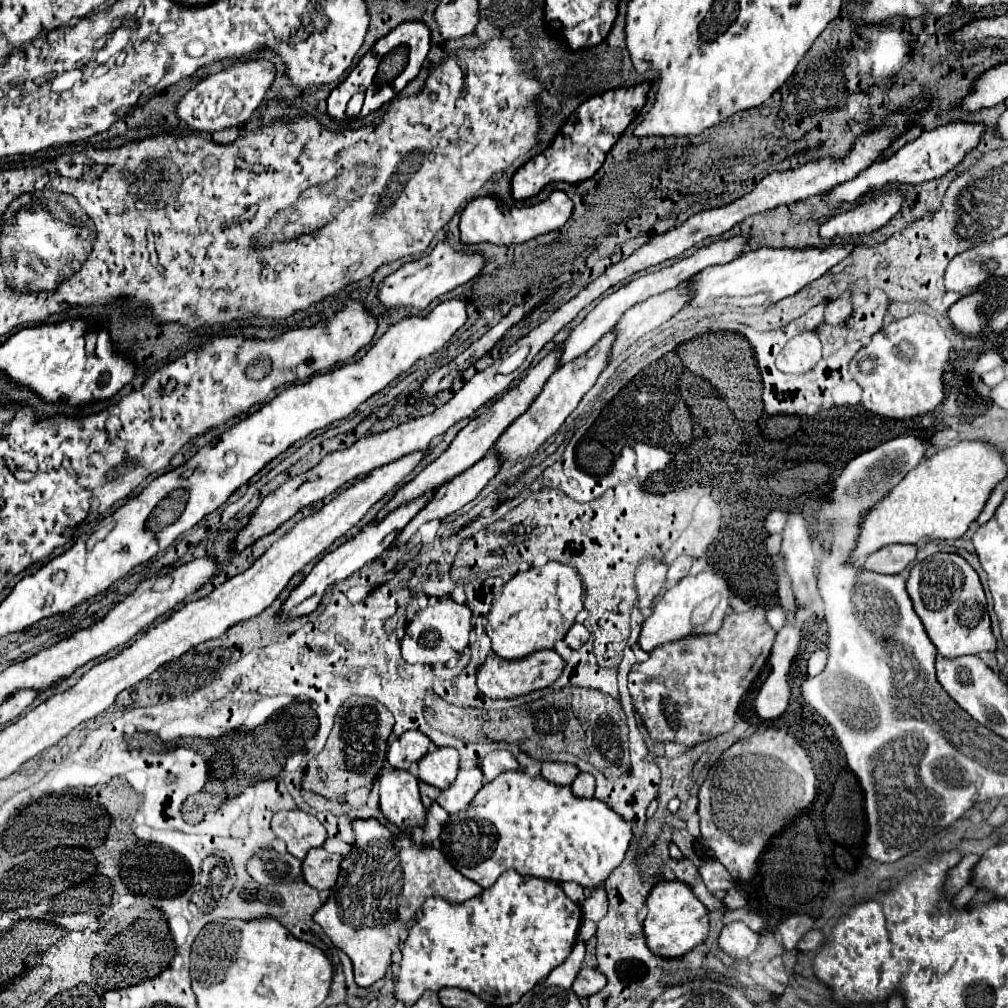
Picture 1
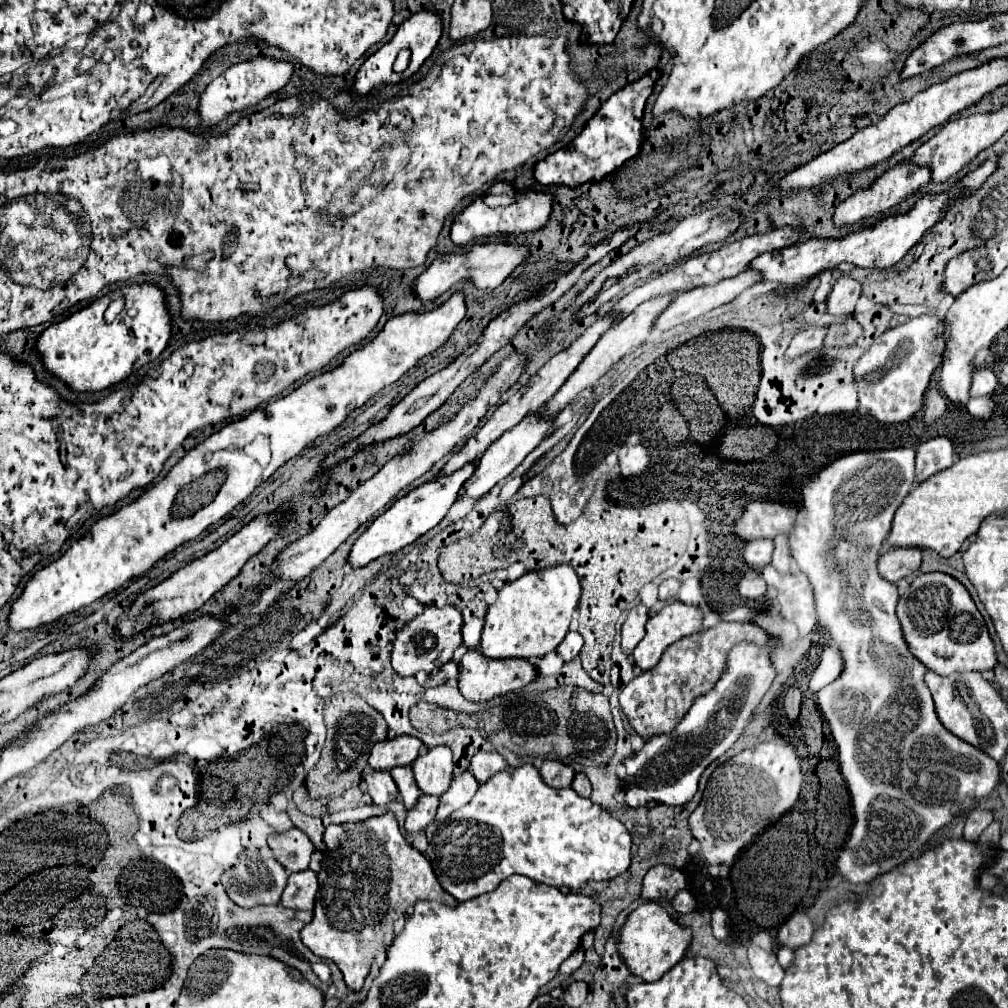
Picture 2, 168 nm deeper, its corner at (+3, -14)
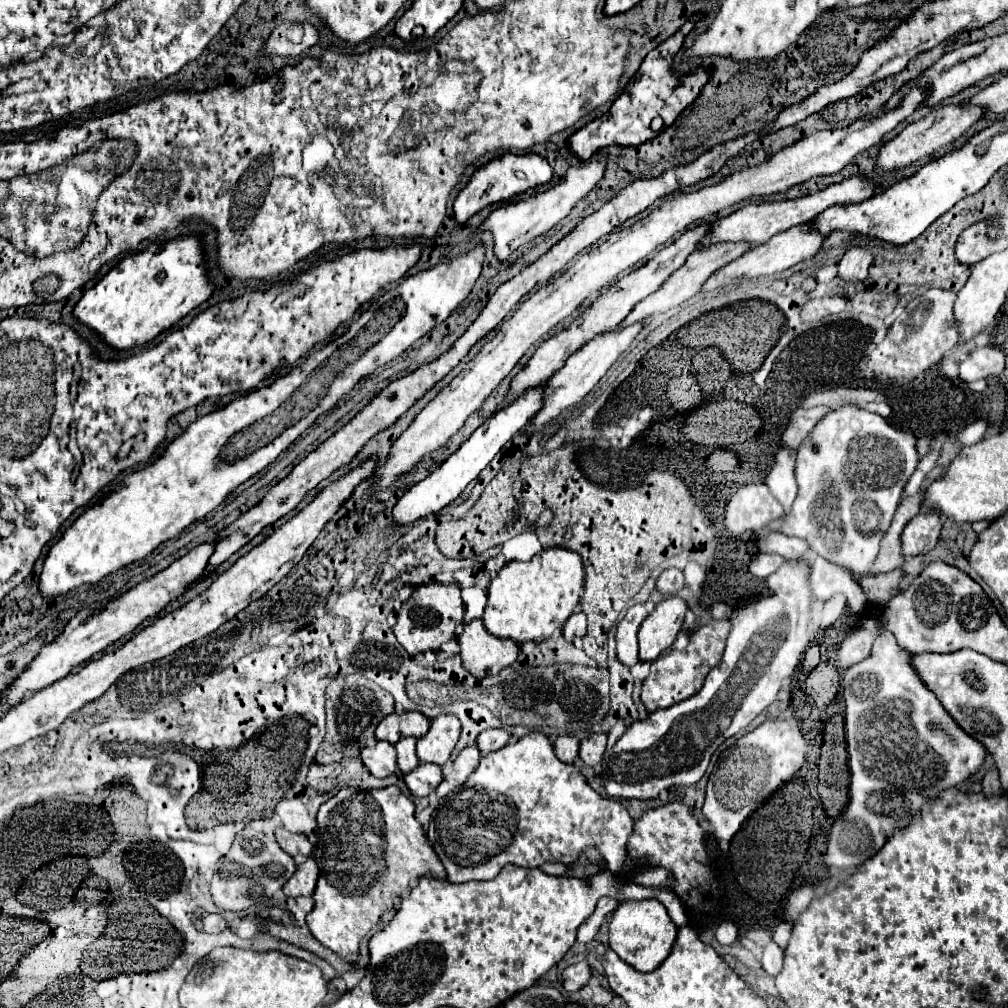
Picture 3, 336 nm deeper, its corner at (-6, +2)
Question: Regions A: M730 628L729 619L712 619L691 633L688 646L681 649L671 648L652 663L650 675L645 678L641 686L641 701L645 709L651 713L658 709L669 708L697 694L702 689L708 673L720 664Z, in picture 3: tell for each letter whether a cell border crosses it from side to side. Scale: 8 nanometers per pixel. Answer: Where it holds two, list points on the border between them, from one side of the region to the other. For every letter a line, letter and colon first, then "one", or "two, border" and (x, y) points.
A: one

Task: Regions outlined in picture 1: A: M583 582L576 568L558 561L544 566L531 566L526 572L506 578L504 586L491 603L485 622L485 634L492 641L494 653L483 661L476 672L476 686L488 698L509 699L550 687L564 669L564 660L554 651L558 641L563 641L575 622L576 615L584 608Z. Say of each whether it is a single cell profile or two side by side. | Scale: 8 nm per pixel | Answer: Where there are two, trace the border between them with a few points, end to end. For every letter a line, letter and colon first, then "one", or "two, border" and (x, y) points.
A: two, border (553, 649), (538, 649), (516, 659), (505, 659), (494, 653)

